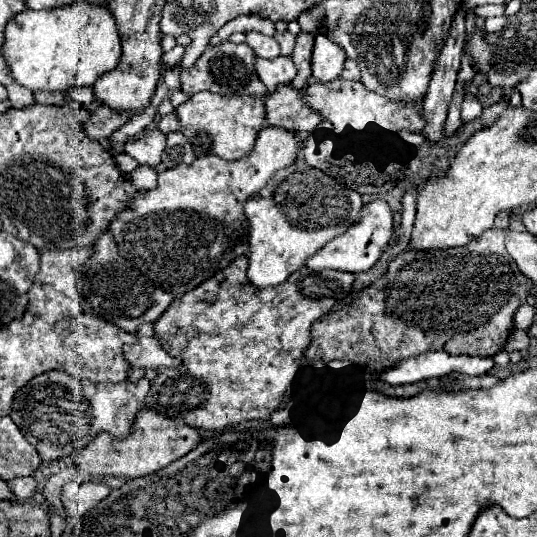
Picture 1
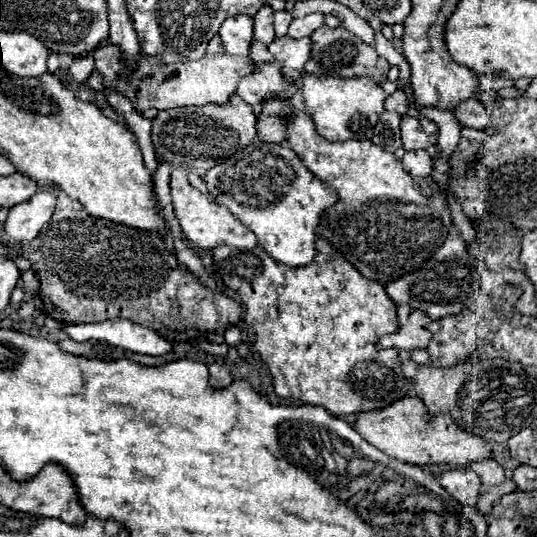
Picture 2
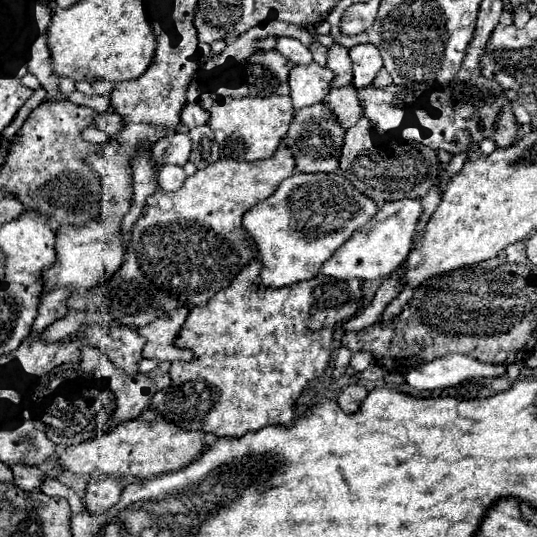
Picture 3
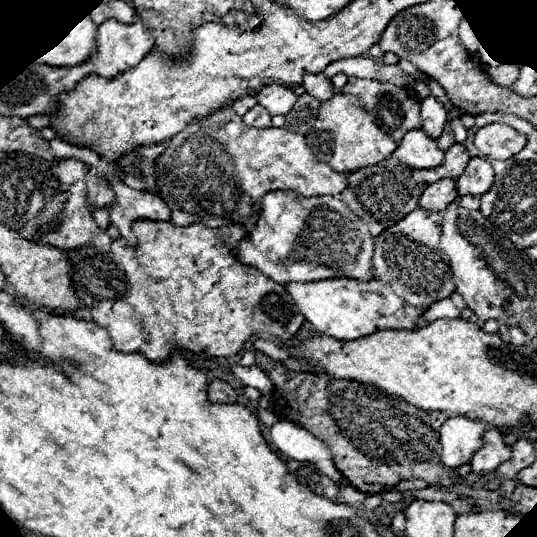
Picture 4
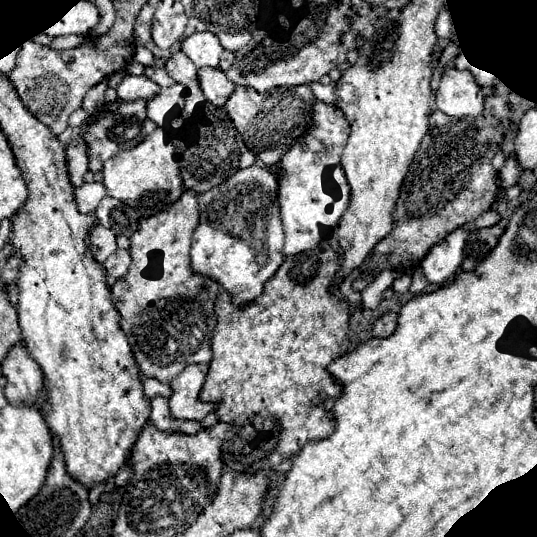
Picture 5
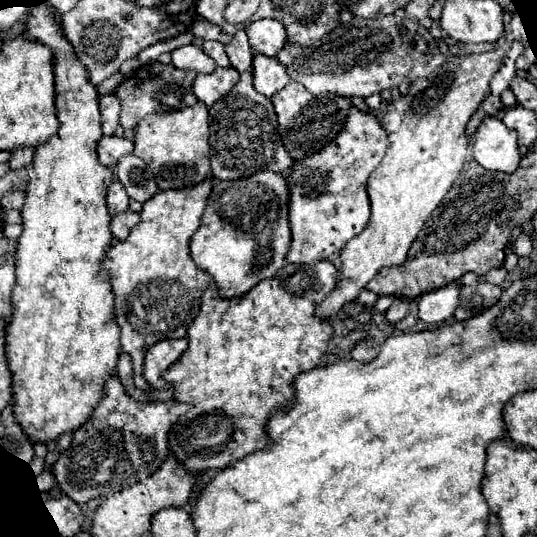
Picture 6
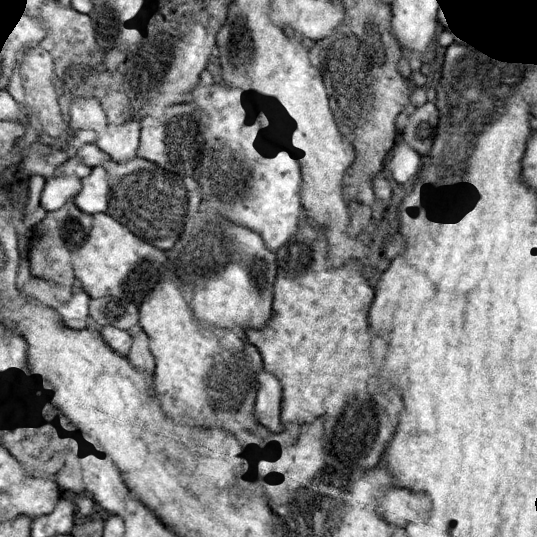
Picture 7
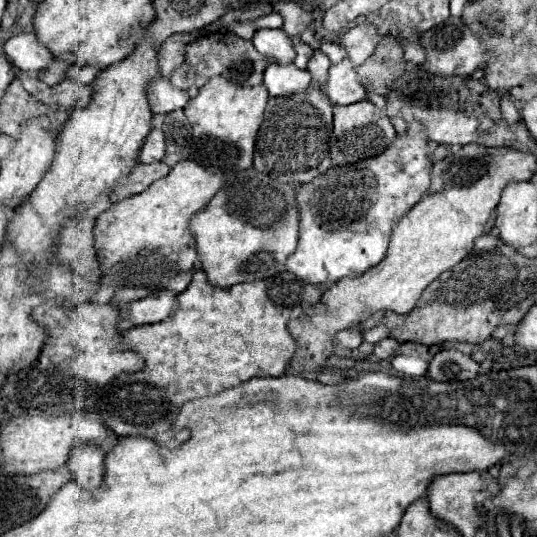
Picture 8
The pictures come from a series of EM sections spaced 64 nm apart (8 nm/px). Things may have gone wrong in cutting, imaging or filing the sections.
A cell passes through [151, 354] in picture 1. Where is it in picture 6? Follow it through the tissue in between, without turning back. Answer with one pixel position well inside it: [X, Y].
[160, 357]

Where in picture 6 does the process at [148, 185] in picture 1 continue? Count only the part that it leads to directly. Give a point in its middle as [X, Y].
[121, 224]

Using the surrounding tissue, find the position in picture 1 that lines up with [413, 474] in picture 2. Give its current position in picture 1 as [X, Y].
[131, 487]

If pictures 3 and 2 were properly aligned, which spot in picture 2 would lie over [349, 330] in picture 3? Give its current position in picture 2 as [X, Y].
[228, 301]

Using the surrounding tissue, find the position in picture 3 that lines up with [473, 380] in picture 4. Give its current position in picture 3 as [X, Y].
[514, 201]

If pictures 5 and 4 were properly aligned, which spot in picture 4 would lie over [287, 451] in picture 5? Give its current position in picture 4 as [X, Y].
[89, 307]

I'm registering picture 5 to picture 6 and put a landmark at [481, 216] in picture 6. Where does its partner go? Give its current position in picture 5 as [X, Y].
[459, 161]

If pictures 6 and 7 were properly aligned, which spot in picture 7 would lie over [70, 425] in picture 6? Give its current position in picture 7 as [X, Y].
[263, 521]

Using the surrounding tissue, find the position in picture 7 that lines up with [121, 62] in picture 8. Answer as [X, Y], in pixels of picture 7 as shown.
[25, 341]

